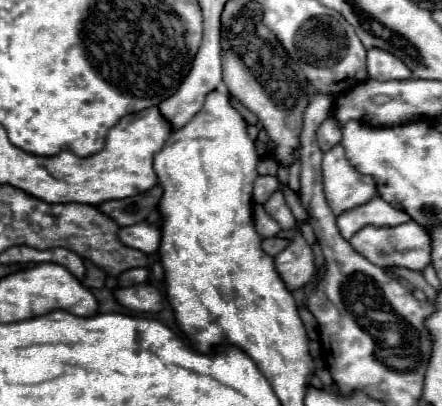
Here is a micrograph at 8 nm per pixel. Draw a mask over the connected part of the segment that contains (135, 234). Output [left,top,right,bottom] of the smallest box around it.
[119,223,161,253]

